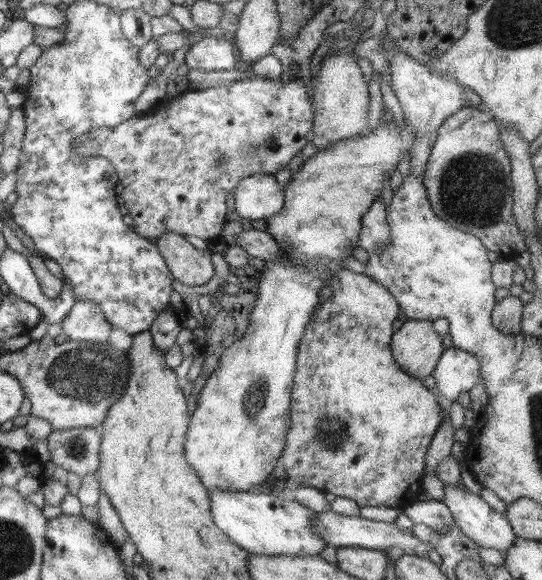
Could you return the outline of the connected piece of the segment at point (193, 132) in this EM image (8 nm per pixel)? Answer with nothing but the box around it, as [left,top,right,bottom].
[73,75,314,242]

